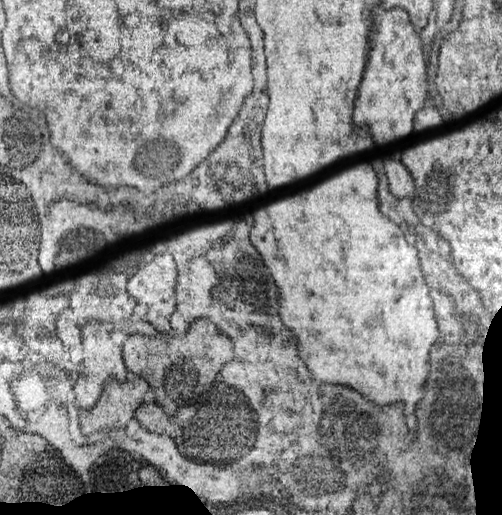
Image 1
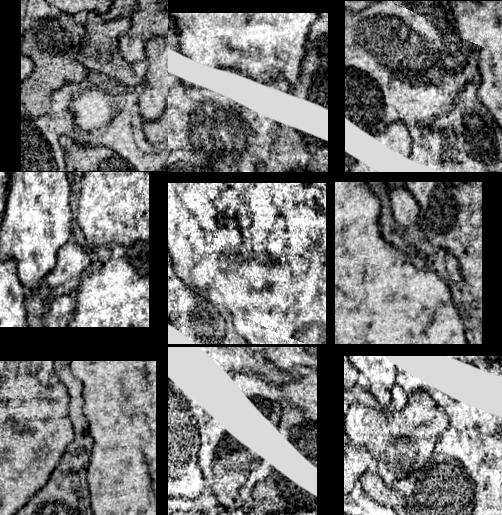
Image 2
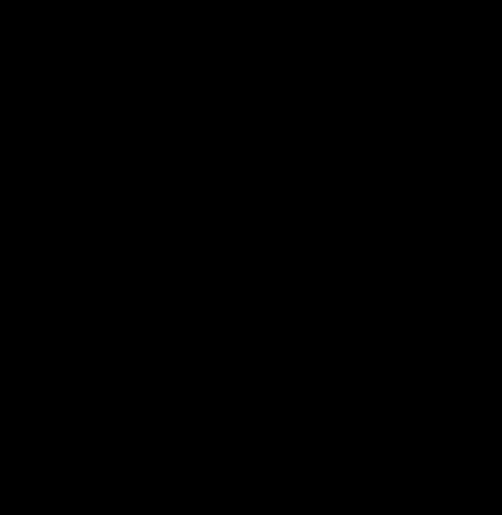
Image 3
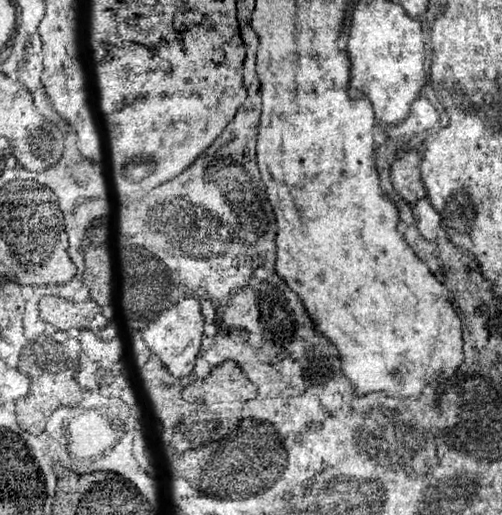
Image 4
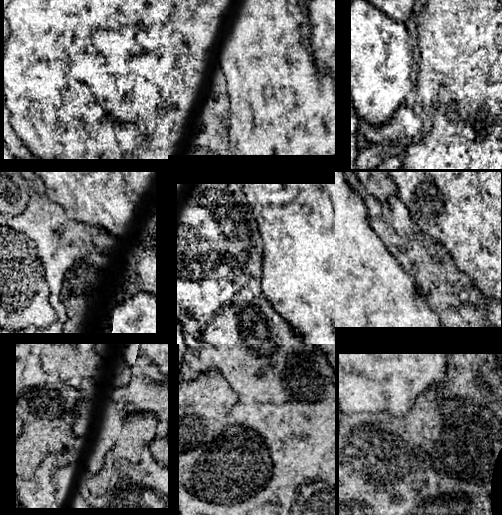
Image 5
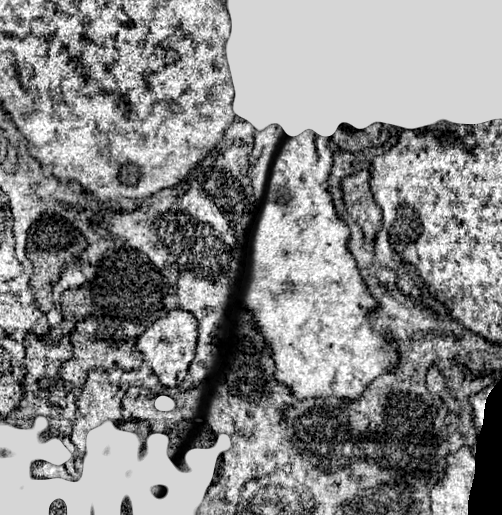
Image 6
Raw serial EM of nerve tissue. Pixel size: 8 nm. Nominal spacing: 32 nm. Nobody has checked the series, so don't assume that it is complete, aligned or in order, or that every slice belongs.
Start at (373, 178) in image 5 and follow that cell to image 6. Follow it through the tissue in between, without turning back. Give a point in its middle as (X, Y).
(356, 193)

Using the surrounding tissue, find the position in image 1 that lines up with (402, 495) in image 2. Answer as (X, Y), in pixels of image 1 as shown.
(181, 421)

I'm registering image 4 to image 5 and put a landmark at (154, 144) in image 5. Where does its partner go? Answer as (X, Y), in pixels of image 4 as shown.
(139, 107)

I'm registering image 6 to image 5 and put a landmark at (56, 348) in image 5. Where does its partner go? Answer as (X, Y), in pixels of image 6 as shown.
(0, 300)

